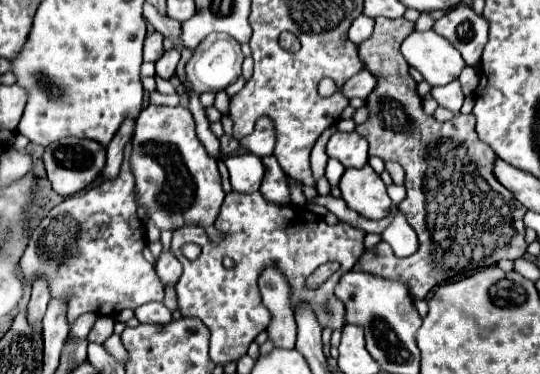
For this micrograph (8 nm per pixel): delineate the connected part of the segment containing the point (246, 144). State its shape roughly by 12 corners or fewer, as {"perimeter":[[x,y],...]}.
{"perimeter":[[268,117],[240,145],[258,157],[272,155],[274,135]]}

